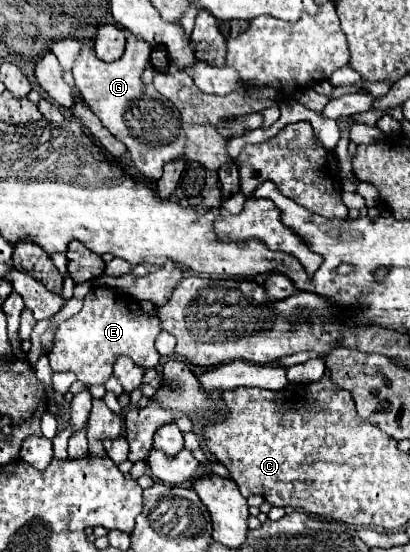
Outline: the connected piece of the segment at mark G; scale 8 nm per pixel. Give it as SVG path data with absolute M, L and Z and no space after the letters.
M128 33L126 51L114 63L104 63L96 57L92 47L82 45L80 55L74 61L72 75L76 87L82 93L82 99L88 107L98 115L102 125L120 139L136 165L136 169L148 179L160 179L162 167L168 161L184 155L184 129L180 121L180 113L172 101L160 95L154 85L144 85L140 75L146 69L150 57L150 45L140 39L140 35Z

